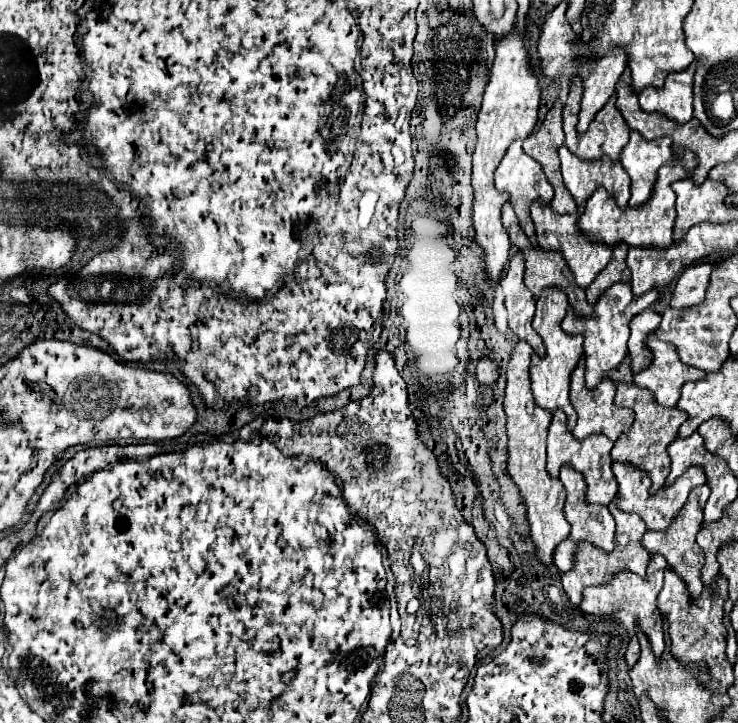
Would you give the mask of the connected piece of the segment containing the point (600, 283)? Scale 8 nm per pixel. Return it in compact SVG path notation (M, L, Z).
M615 246L609 264L607 264L607 266L597 274L597 278L587 286L587 300L589 300L591 304L597 302L595 298L599 298L599 294L601 294L605 288L609 288L611 284L615 284L615 282L619 282L619 280L625 282L625 280L631 278L631 272L629 272L627 262L625 262L627 250L629 250L629 246Z

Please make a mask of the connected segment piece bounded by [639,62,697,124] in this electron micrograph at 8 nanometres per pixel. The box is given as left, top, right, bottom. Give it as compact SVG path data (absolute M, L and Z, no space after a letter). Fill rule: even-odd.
M697 62L687 70L669 74L661 90L649 86L639 94L639 104L645 112L659 112L679 124L693 116L693 72Z

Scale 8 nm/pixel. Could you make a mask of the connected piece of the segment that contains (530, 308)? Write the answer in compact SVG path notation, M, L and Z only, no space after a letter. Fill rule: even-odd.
M517 252L509 262L509 270L505 278L501 280L501 288L505 292L505 308L509 312L509 328L519 336L519 340L529 342L533 350L539 356L543 356L545 354L543 340L539 338L539 334L535 334L531 326L537 300L523 286L523 270L525 270L525 262L521 252Z

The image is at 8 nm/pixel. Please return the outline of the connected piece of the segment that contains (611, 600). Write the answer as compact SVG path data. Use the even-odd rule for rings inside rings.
M651 554L651 560L649 560L649 566L647 566L647 578L641 578L629 570L623 570L623 572L617 572L611 580L607 580L605 584L599 584L599 586L589 586L583 590L583 602L579 604L583 612L589 612L589 614L601 614L601 616L613 616L617 622L623 624L623 628L627 630L627 634L631 636L631 642L629 642L629 648L627 648L627 664L633 666L639 658L639 642L635 638L635 626L639 626L639 630L643 634L647 634L647 638L651 640L651 648L655 652L655 656L659 658L665 650L665 644L663 644L663 626L661 626L661 612L657 608L657 594L663 586L663 570L667 566L667 560L661 556L661 554Z

